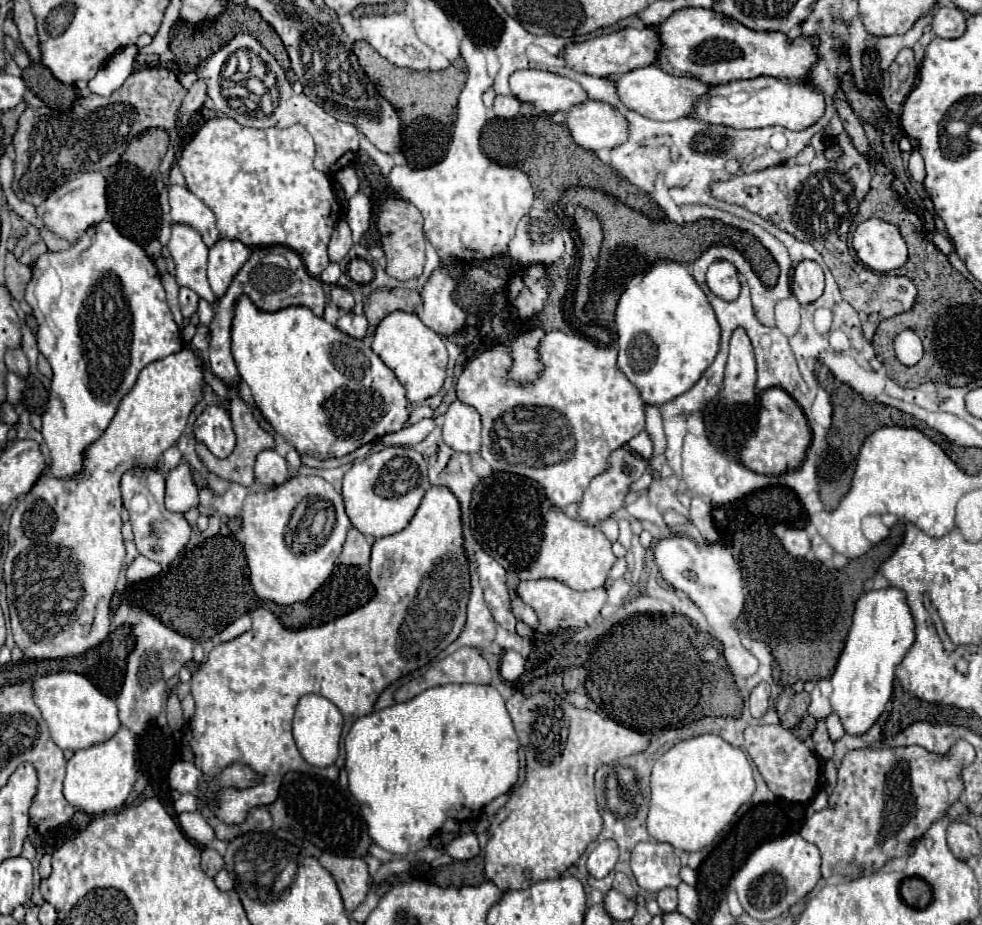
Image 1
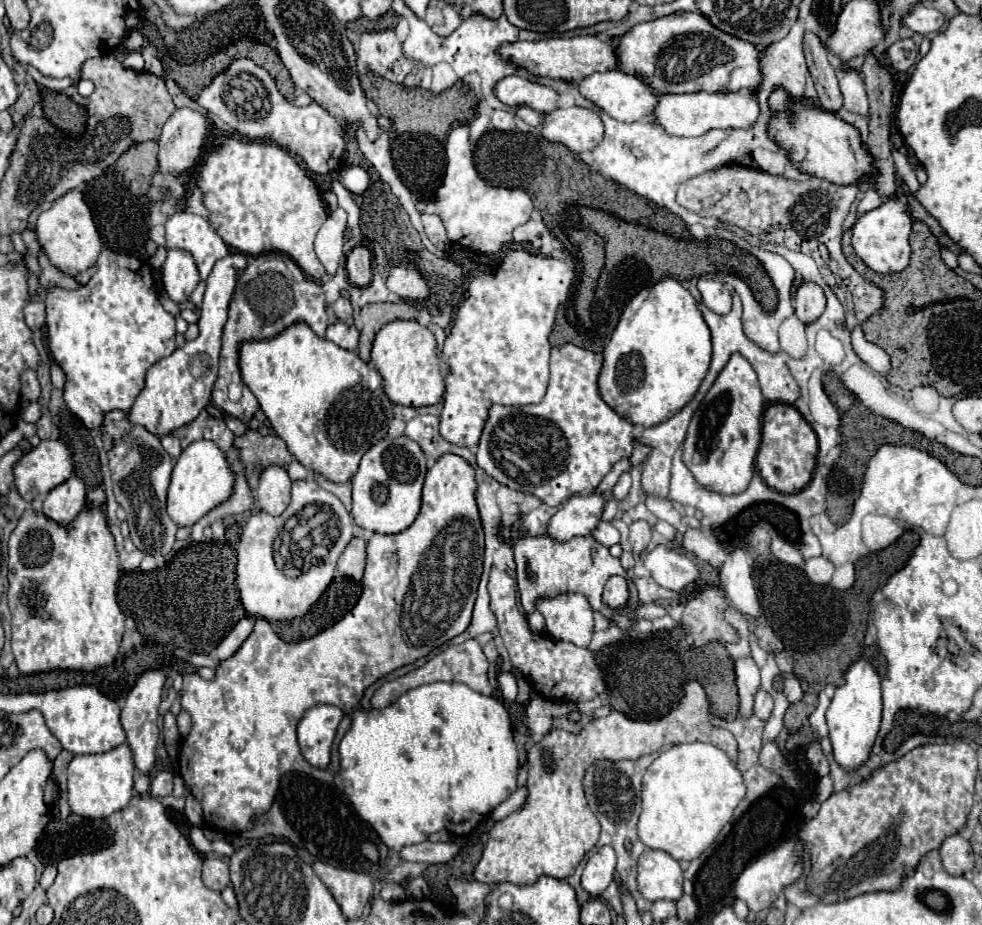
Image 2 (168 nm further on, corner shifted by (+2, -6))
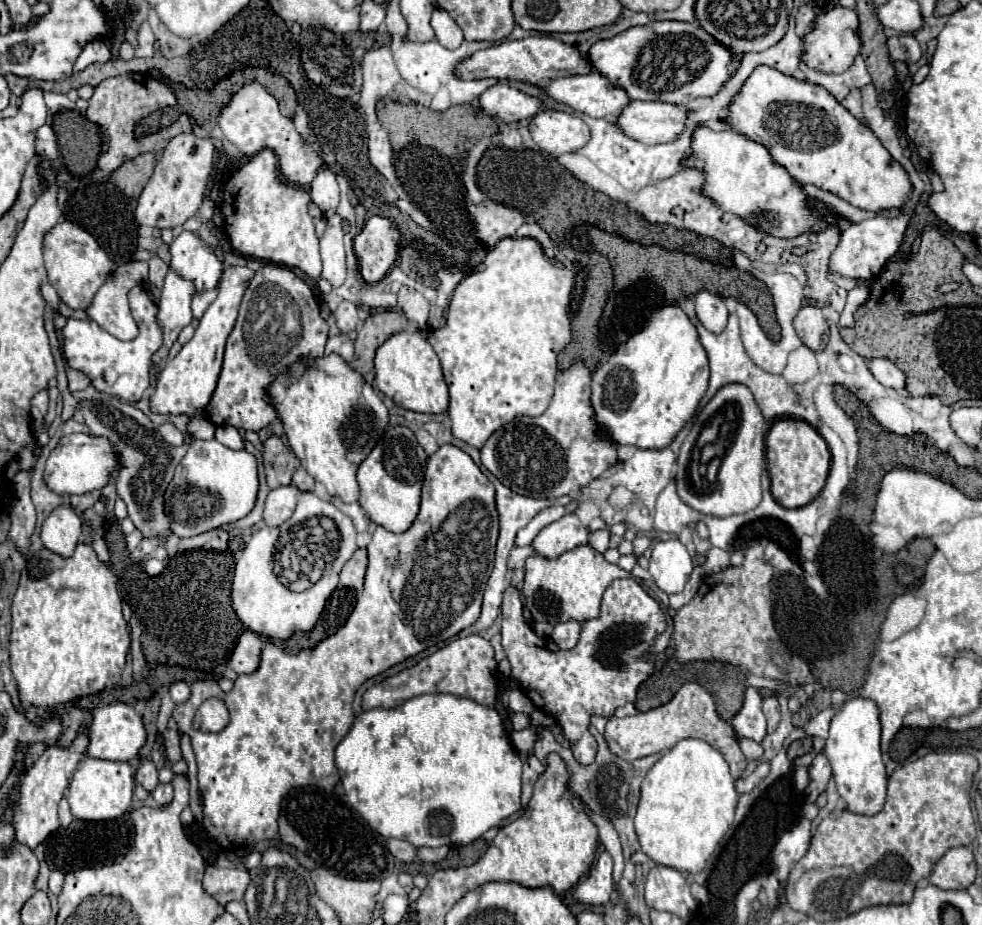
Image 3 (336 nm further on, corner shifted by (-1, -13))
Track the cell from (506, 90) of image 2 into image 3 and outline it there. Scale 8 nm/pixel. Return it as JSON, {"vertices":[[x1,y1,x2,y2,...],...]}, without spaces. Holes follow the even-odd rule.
{"vertices":[[496,83,494,87,488,87,480,95,480,105,484,113,508,123,532,119,534,115,546,111,546,105,540,97,532,97,504,83]]}

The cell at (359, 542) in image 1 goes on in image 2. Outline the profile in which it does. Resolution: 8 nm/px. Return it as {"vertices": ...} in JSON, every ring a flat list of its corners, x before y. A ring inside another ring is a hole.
{"vertices":[[353,538,349,542,349,546,345,548,345,552,341,554,341,558,337,562,337,570,339,570,339,574,349,576,353,580,363,578,363,570,365,570,365,540]]}

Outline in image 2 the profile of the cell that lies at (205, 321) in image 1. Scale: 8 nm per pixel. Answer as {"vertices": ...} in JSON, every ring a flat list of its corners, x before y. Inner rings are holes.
{"vertices":[[177,212,173,218,167,220,165,226,167,226,167,250,185,250,193,256,197,264,201,282,197,284,189,300,195,302,199,310,205,292,205,280,211,274,215,262,229,254,229,248,211,228,211,224,201,216]]}

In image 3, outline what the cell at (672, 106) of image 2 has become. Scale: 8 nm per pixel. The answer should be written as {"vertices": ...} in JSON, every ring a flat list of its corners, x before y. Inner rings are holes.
{"vertices":[[634,101,618,117,620,129,646,145,672,143,680,139,686,129,688,107,662,101]]}

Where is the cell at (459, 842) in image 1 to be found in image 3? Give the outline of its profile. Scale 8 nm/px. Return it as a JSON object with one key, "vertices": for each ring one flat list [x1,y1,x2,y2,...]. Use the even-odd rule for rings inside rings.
{"vertices":[[388,839,388,847,390,847,390,853,392,853,398,861,402,861,402,863,412,863,412,861,416,861,418,849,416,849,414,845,410,845,410,843,402,841,402,839]]}

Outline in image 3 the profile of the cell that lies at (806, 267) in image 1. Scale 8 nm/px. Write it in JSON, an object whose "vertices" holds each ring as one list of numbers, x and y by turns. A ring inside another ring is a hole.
{"vertices":[[804,305,796,319,794,319,794,329,802,343,814,351,822,351,826,341,828,341,828,323,822,315,822,309,816,305]]}

